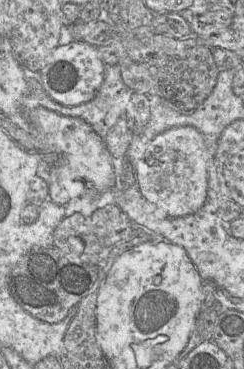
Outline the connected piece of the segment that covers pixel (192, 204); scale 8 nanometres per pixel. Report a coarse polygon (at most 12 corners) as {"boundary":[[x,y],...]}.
{"boundary":[[195,127],[156,135],[136,164],[142,196],[169,217],[207,197]]}

